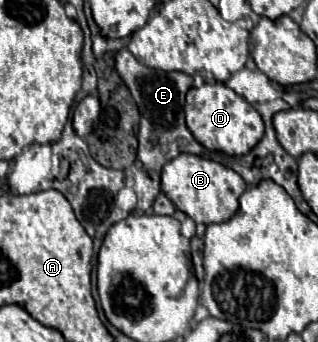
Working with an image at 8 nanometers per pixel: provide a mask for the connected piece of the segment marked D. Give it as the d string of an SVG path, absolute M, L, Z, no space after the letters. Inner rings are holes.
M222 82L204 84L202 88L190 88L186 94L186 126L194 134L194 138L208 150L224 152L228 156L242 156L248 154L254 144L260 142L264 124L260 114L248 104L242 96L230 90Z

